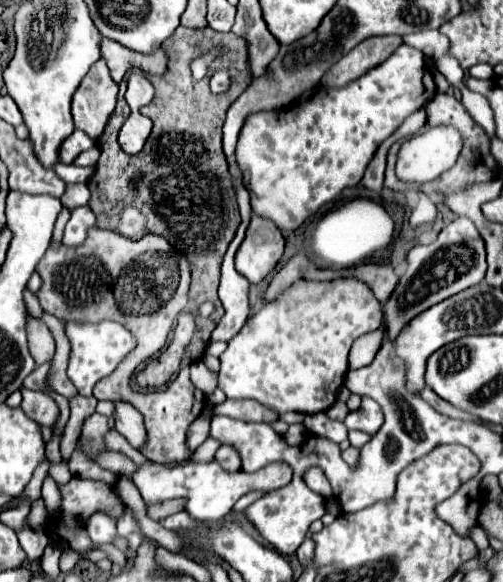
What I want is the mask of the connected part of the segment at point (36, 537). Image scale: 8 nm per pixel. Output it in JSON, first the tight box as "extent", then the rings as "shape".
{"extent":[16,527,49,561],"shape":[[[24,527],[16,532],[19,543],[30,561],[40,559],[49,544],[48,535],[44,531],[35,531]]]}

